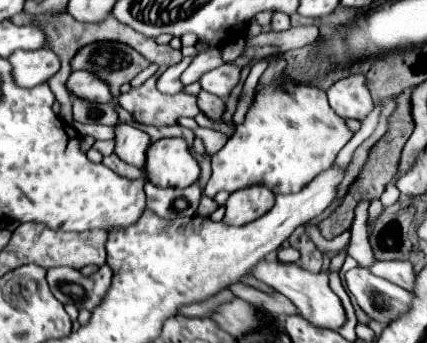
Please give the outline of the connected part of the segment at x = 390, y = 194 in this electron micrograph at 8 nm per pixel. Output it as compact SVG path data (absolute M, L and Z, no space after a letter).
M388 183L386 189L384 189L384 193L382 193L382 197L380 197L380 201L382 201L384 207L388 207L388 205L392 205L392 203L398 201L398 195L400 195L400 191L396 189L396 185Z

